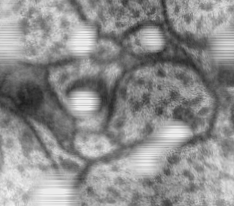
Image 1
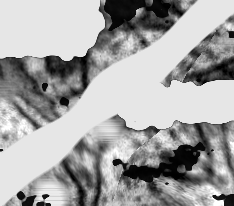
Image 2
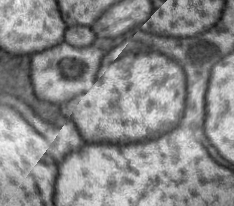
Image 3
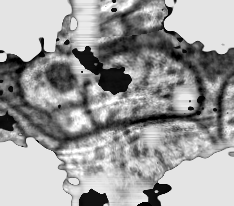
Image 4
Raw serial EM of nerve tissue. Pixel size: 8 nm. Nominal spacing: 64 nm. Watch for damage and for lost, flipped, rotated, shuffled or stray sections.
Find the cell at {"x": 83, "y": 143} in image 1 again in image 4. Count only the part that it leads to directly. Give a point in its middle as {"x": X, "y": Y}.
{"x": 71, "y": 122}

